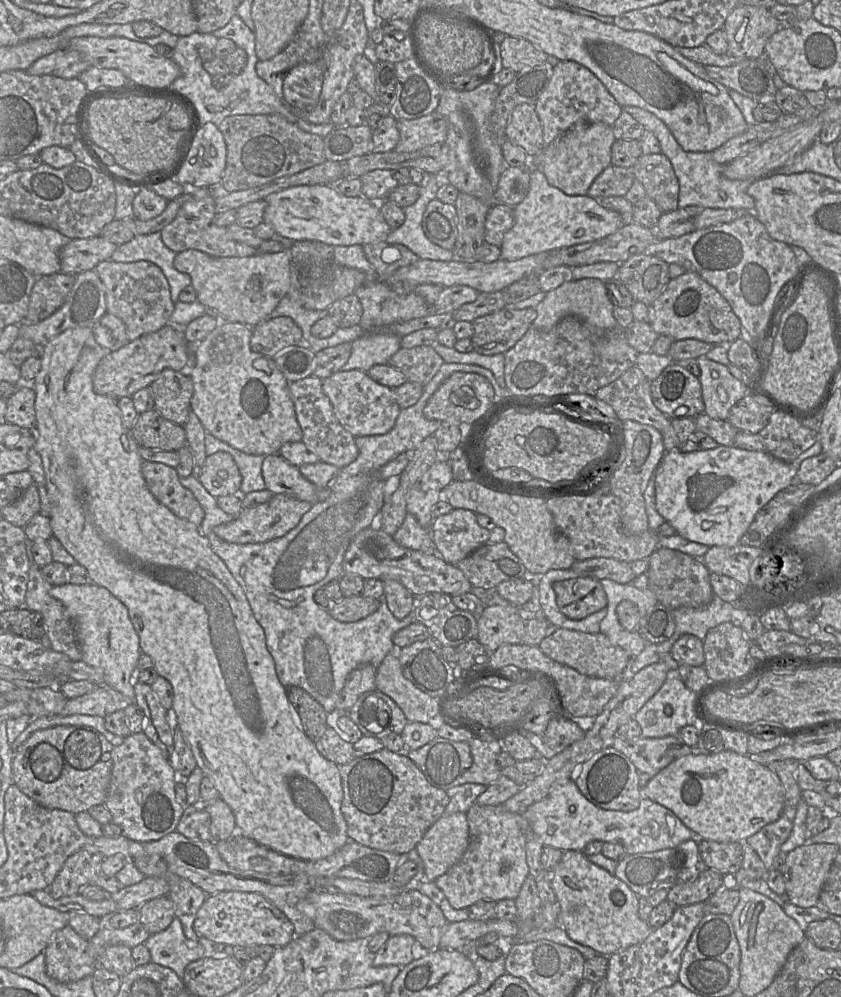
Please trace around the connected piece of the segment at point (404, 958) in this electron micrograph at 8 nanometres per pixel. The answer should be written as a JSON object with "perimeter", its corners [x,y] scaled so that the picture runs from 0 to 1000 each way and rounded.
{"perimeter":[[[486,937],[464,939],[459,946],[446,957],[444,968],[447,970],[472,968],[480,970],[492,962],[502,959],[496,954],[510,955],[493,941]]]}

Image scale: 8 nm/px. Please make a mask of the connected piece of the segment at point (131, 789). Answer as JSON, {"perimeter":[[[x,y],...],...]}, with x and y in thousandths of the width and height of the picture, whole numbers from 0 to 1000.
{"perimeter":[[[170,734],[149,739],[147,744],[134,752],[131,790],[124,805],[133,815],[133,825],[145,830],[147,839],[165,845],[187,844],[209,834],[220,812],[209,801],[208,788],[212,782],[205,764]]]}

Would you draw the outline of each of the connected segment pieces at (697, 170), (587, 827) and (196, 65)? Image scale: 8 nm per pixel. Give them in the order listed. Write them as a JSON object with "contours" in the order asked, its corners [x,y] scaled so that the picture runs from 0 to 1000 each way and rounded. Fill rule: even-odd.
{"contours":[[[[742,106],[740,110],[748,113],[767,129],[776,132],[785,143],[786,153],[798,162],[807,184],[806,209],[834,207],[838,209],[880,209],[895,213],[897,200],[888,194],[889,188],[898,181],[868,181],[860,176],[860,168],[853,163],[845,152],[817,152],[811,149],[791,123],[776,113],[757,106]]],[[[681,781],[660,784],[653,795],[644,802],[630,807],[621,819],[628,826],[630,832],[640,840],[647,849],[656,849],[668,854],[693,854],[694,850],[704,844],[715,844],[738,847],[747,858],[779,855],[794,851],[801,851],[819,842],[826,842],[830,846],[832,840],[820,832],[795,811],[762,798],[761,807],[757,811],[748,814],[719,812],[702,804],[687,791]]],[[[282,12],[276,16],[270,25],[253,33],[232,31],[224,36],[215,36],[205,54],[205,59],[214,67],[215,75],[203,84],[203,89],[233,107],[240,124],[252,122],[259,127],[266,118],[276,115],[333,114],[342,121],[352,123],[359,130],[383,137],[385,141],[385,137],[398,128],[398,125],[395,122],[371,124],[351,116],[337,104],[325,88],[307,76],[304,72],[307,57],[303,47],[303,33],[297,31]],[[263,37],[276,39],[283,47],[290,49],[295,60],[288,73],[277,75],[269,86],[258,89],[253,85],[252,75],[241,67],[241,61],[235,53],[235,46],[245,46],[254,51],[259,38]]]]}

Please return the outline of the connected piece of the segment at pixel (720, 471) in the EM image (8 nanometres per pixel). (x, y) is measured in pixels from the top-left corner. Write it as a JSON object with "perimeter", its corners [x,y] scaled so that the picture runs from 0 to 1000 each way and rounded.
{"perimeter":[[[860,447],[844,451],[811,453],[793,452],[779,470],[780,511],[810,539],[828,545],[870,549],[895,524],[900,514],[927,492],[946,482],[948,467],[919,458],[912,452],[891,452],[874,447]]]}

